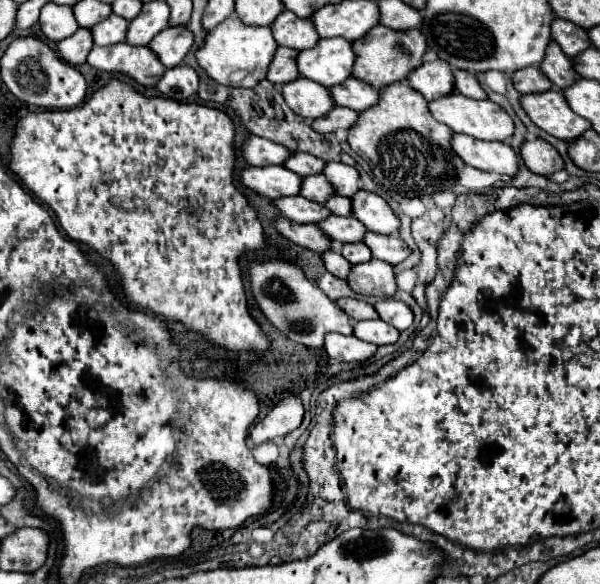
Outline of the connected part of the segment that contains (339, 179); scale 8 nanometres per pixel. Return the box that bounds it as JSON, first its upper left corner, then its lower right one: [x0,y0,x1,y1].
[324,162,360,198]

